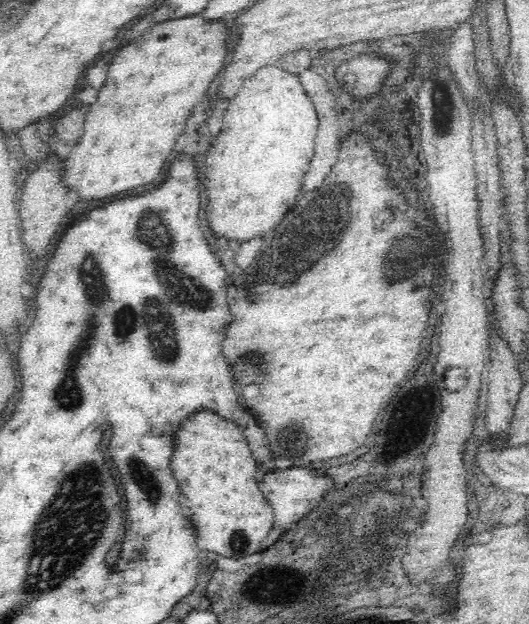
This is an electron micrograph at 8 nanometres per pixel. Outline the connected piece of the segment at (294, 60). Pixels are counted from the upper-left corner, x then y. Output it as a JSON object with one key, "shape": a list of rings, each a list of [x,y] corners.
{"shape":[[[298,48],[298,50],[292,50],[292,52],[286,52],[278,64],[282,66],[262,66],[262,68],[256,68],[248,78],[243,79],[244,84],[242,88],[238,90],[238,94],[230,100],[228,104],[228,110],[224,112],[224,128],[220,132],[220,136],[216,138],[216,144],[212,146],[208,158],[205,158],[205,176],[206,180],[206,192],[208,192],[208,218],[212,220],[210,222],[210,228],[218,234],[218,236],[228,236],[228,238],[234,238],[234,240],[248,240],[252,238],[254,234],[264,234],[268,232],[274,224],[278,224],[282,220],[282,216],[294,206],[296,202],[296,196],[300,192],[300,182],[302,182],[302,176],[306,174],[314,154],[316,154],[316,141],[319,129],[319,116],[317,110],[315,109],[315,104],[313,99],[306,92],[305,86],[302,84],[299,73],[304,70],[304,68],[310,66],[310,48]]]}

